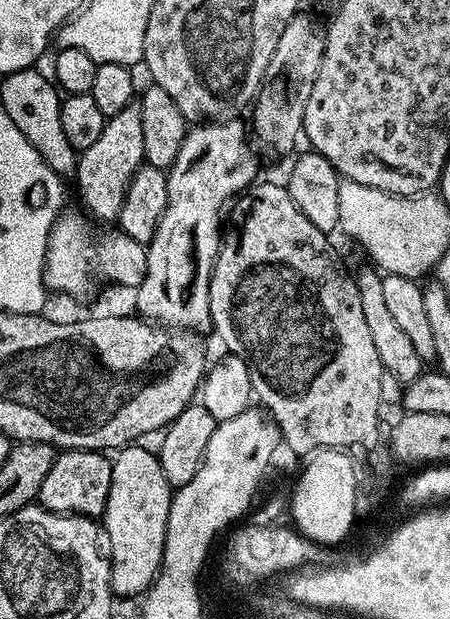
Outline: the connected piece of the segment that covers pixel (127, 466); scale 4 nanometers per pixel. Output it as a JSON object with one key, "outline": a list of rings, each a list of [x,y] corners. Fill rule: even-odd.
{"outline":[[[141,444],[121,447],[112,463],[111,492],[107,492],[103,534],[107,539],[113,593],[125,598],[132,594],[141,596],[153,585],[161,569],[173,490],[167,476],[163,476],[156,453],[152,449],[144,450]]]}

